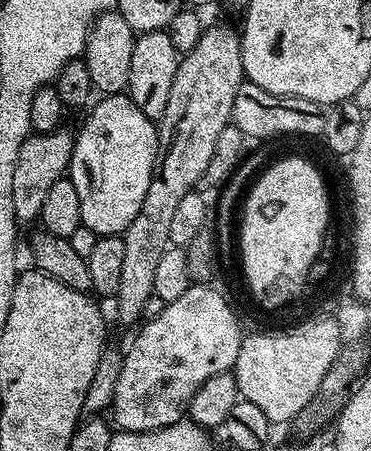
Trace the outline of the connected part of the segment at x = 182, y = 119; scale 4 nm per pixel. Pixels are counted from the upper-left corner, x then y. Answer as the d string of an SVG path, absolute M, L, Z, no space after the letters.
M225 24L208 26L201 41L180 58L177 77L169 89L169 102L165 113L157 120L159 157L155 175L149 181L149 193L141 201L137 217L123 232L125 265L121 272L121 285L113 297L115 315L125 326L134 328L143 319L145 301L154 294L157 265L167 251L171 238L169 224L185 193L195 190L201 173L213 157L217 137L231 123L233 97L245 81L243 73L243 45L241 35Z

